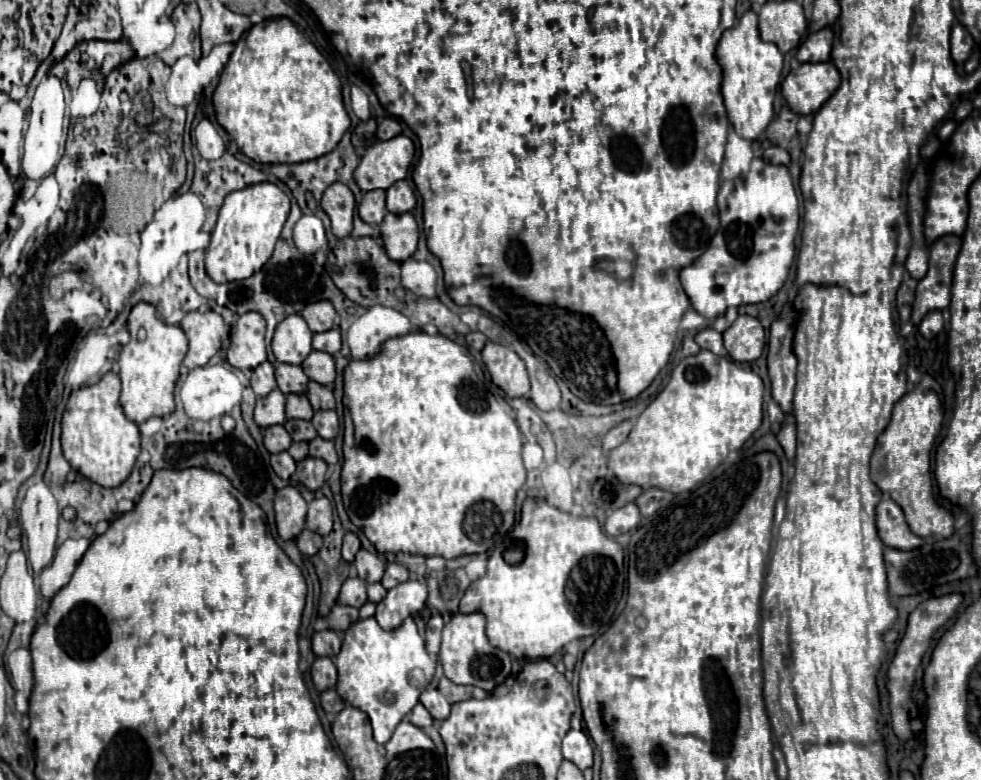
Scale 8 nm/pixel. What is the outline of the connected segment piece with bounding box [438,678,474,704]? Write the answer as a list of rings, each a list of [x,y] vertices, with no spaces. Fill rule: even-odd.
[[[440,678],[438,690],[444,692],[444,696],[448,696],[448,702],[454,704],[454,702],[462,702],[462,700],[472,698],[472,690],[474,690],[474,686],[458,686],[458,684],[450,682],[448,678]]]

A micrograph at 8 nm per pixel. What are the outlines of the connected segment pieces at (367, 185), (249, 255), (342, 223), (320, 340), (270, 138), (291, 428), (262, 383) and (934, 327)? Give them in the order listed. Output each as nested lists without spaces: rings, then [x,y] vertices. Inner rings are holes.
[[[394,136],[386,142],[374,142],[362,156],[354,180],[362,192],[376,188],[390,188],[394,182],[404,180],[410,160],[414,156],[414,144],[408,136]]]
[[[272,182],[254,184],[230,192],[224,198],[224,204],[218,212],[218,222],[212,230],[210,246],[206,248],[208,276],[214,282],[234,282],[252,276],[256,268],[260,270],[272,256],[274,244],[288,218],[288,212],[290,212],[288,196]]]
[[[332,184],[332,188],[326,188],[320,206],[332,222],[332,234],[338,238],[350,236],[356,206],[352,190],[346,184]]]
[[[328,330],[328,332],[322,332],[322,334],[314,334],[312,346],[314,346],[314,350],[336,354],[340,350],[340,332]]]
[[[288,18],[264,20],[262,24],[252,26],[236,42],[236,48],[220,74],[212,100],[218,124],[248,158],[260,164],[298,164],[320,158],[336,148],[350,126],[338,76],[316,46],[306,40]]]
[[[286,420],[284,428],[288,430],[290,438],[294,442],[310,442],[316,438],[316,430],[312,428],[312,424],[308,420]]]
[[[264,362],[260,366],[256,366],[252,370],[252,378],[250,378],[250,386],[258,396],[266,396],[276,388],[276,380],[274,380],[274,366],[270,362]]]
[[[940,310],[926,314],[924,320],[922,320],[922,324],[920,324],[920,332],[922,332],[924,338],[928,338],[928,340],[934,338],[942,328],[944,328],[944,318],[942,318]]]

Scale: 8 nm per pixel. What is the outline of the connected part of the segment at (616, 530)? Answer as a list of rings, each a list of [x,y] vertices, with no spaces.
[[[626,504],[624,508],[618,508],[616,512],[610,512],[610,516],[606,518],[604,530],[610,536],[618,536],[618,534],[630,532],[632,528],[636,528],[638,522],[640,522],[640,512],[638,512],[636,504]]]

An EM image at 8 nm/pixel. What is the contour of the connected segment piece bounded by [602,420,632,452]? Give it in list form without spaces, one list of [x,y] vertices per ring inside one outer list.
[[[624,420],[624,422],[620,422],[618,426],[614,426],[614,428],[604,436],[604,440],[602,440],[604,452],[610,452],[610,450],[616,448],[618,444],[622,444],[622,442],[628,438],[630,430],[632,430],[632,420]]]

